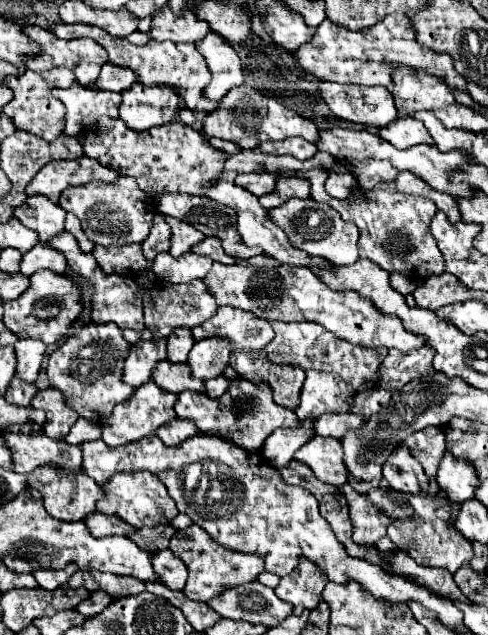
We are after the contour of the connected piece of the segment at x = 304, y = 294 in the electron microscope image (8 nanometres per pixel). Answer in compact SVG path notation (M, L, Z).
M257 255L245 261L235 261L233 265L213 263L205 281L219 307L231 305L251 311L253 315L269 321L313 321L339 339L371 349L387 347L407 353L425 345L419 335L411 335L409 331L405 331L399 317L379 315L379 311L371 307L369 299L363 299L353 291L331 291L309 267L283 265L267 255Z

